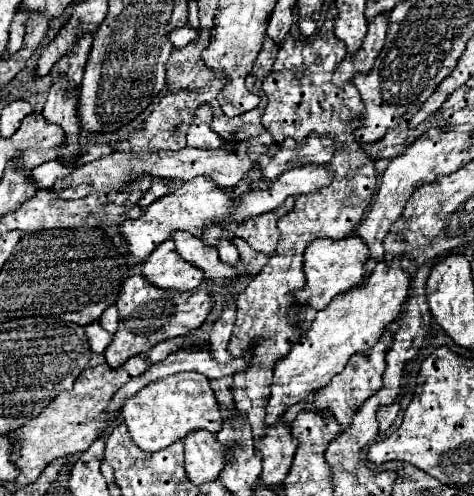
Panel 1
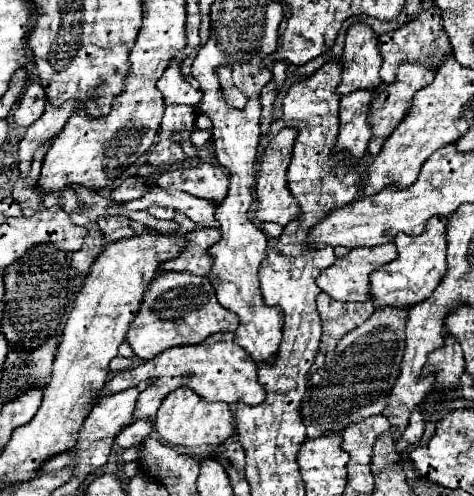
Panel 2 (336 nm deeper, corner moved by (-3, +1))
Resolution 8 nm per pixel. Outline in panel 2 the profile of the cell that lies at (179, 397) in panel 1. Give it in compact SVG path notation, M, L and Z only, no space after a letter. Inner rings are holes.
M179 388L163 400L155 418L155 430L159 432L161 440L171 446L195 448L203 444L223 444L227 438L233 436L235 424L233 424L233 412L229 404L207 402L191 388Z

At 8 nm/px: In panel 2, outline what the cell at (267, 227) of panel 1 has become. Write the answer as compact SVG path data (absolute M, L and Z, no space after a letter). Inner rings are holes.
M283 128L277 136L273 136L269 140L269 146L263 152L261 170L257 174L257 186L255 186L255 194L259 200L259 208L255 210L255 218L259 222L277 222L277 224L285 226L299 216L299 202L295 202L291 198L289 186L287 186L287 166L291 162L295 136L297 136L297 128Z

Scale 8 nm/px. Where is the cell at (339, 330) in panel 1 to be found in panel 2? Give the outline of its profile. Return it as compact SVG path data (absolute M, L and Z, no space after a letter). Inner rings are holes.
M435 216L429 220L427 232L423 232L419 236L403 236L403 234L395 236L395 244L397 244L397 252L399 252L397 260L385 264L381 270L371 274L371 288L373 288L371 302L377 308L387 306L387 304L405 308L405 306L413 306L413 304L425 300L427 296L431 296L431 292L439 286L439 282L443 280L443 276L447 272L445 226L447 226L447 218Z

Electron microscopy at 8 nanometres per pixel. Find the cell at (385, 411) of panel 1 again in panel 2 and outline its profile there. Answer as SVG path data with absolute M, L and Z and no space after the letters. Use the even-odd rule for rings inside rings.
M415 410L415 412L411 414L411 420L409 420L409 426L407 426L405 434L403 434L403 440L405 440L409 446L415 446L415 444L421 440L423 432L425 432L423 416L421 416L419 410Z

